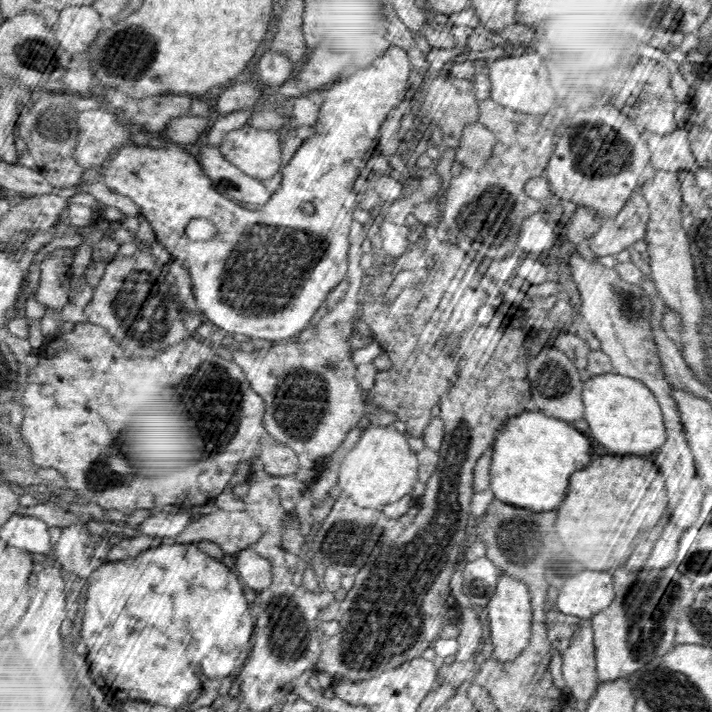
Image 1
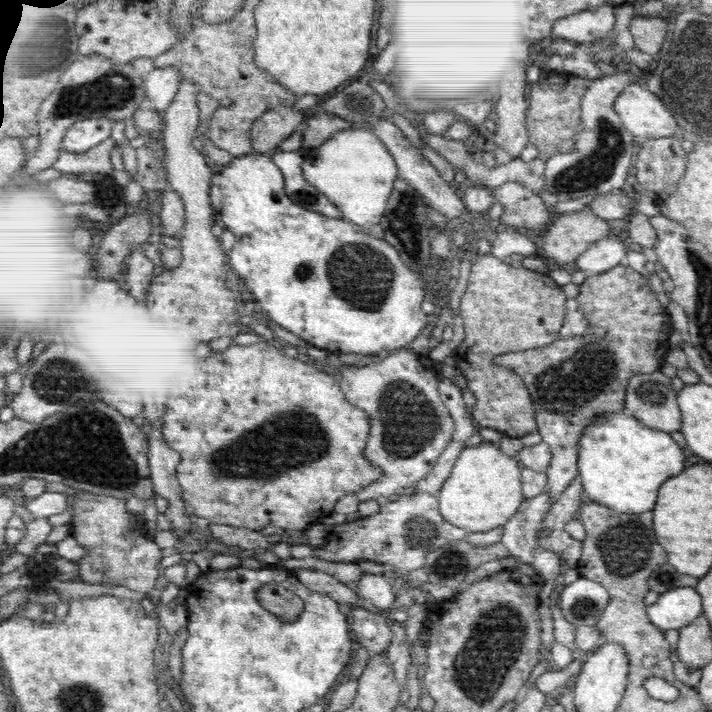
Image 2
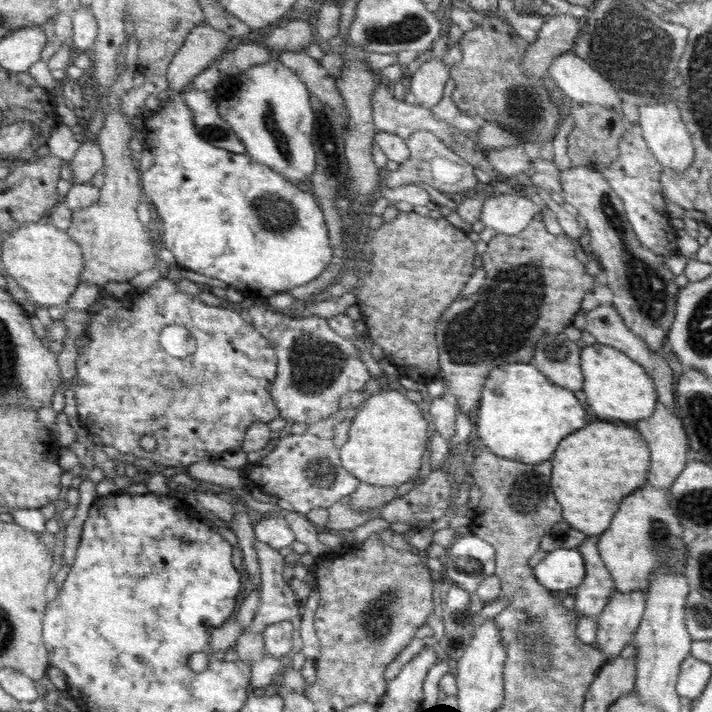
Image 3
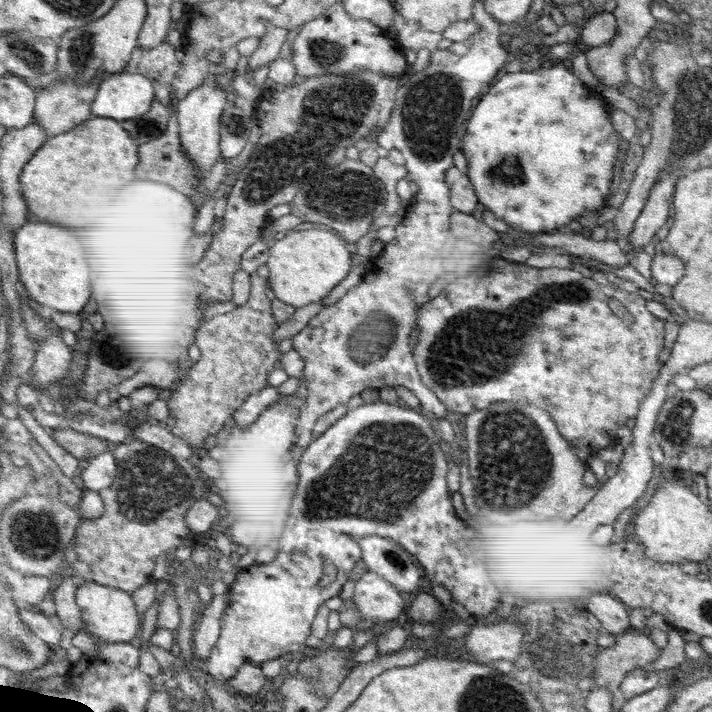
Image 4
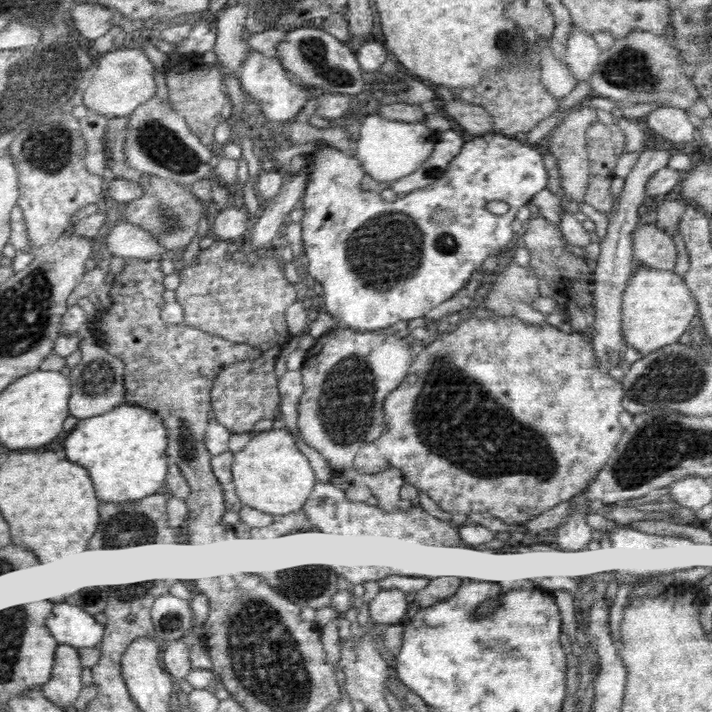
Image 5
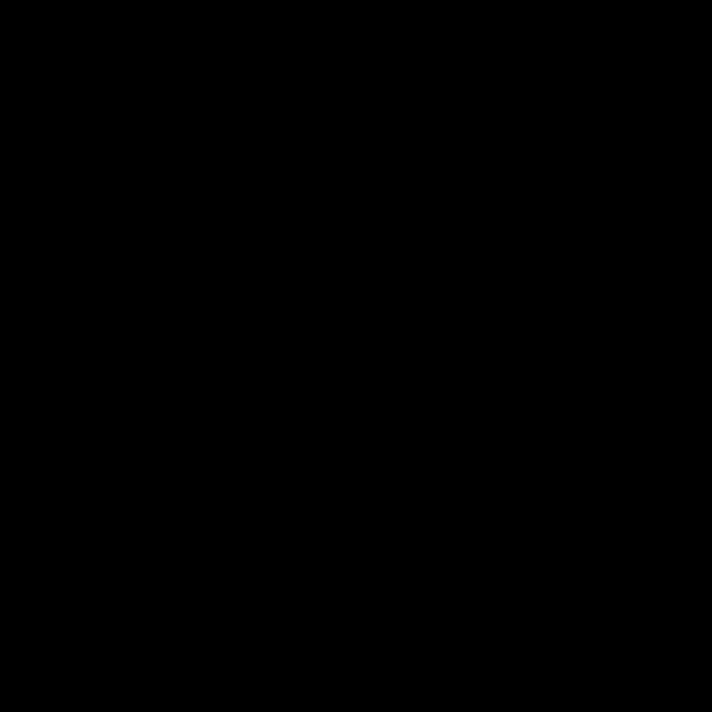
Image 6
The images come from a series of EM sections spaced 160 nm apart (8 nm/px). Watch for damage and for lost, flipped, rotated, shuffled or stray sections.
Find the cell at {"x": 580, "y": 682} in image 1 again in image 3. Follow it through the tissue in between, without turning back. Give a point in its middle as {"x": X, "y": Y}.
{"x": 592, "y": 596}

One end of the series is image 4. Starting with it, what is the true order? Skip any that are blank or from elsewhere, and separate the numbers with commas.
4, 1, 5, 2, 3

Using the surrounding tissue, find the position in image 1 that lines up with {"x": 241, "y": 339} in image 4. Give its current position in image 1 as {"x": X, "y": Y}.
{"x": 430, "y": 378}

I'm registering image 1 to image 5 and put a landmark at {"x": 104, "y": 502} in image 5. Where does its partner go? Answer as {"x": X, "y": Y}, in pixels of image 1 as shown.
{"x": 545, "y": 504}

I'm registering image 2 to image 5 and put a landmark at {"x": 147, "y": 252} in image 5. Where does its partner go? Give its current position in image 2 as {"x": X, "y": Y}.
{"x": 603, "y": 263}

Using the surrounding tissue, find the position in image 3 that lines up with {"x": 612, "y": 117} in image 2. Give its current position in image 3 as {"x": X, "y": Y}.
{"x": 538, "y": 72}

